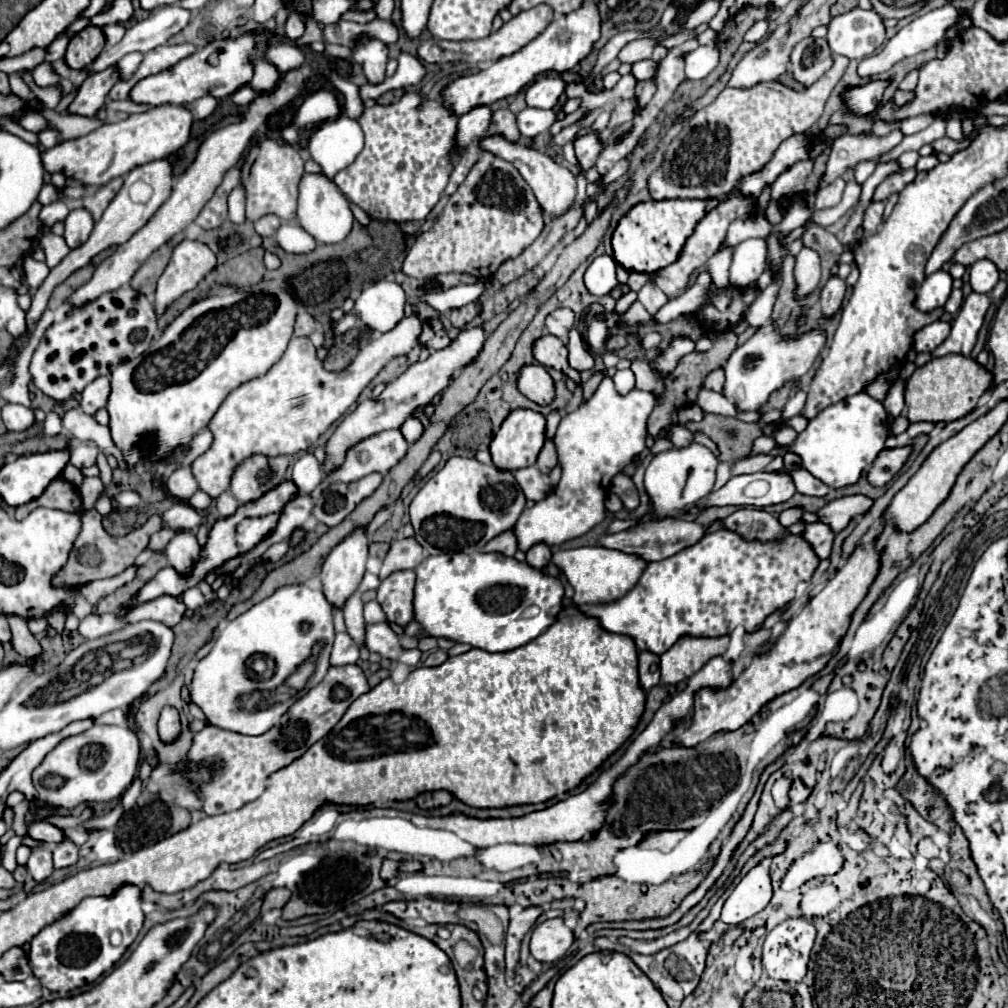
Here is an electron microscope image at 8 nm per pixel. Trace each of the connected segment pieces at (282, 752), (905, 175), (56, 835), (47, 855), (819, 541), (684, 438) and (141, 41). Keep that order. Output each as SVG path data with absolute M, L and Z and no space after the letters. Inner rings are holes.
M346 664L346 666L332 666L326 674L326 678L308 692L302 700L294 702L290 710L286 712L286 722L282 726L270 728L270 732L260 736L244 736L238 732L222 730L218 726L206 726L194 736L194 744L190 748L188 760L190 762L202 762L220 758L224 762L222 770L214 774L212 782L202 784L200 798L204 802L206 814L224 814L242 808L244 804L256 800L262 790L266 788L266 780L276 770L288 766L298 756L304 754L306 748L312 746L318 738L326 736L332 726L342 718L346 708L364 692L368 692L368 680L358 664ZM336 690L344 692L344 698L336 698Z
M910 168L910 170L904 170L904 172L898 172L898 174L892 174L888 176L876 190L874 190L874 196L872 196L872 202L874 200L886 200L888 196L892 196L894 192L902 192L906 184L910 184L916 176L916 170Z
M38 820L34 824L28 826L28 834L36 840L46 840L46 842L62 842L64 840L64 832L62 828L50 824L50 822L44 822L44 820Z
M42 846L34 848L32 854L30 854L30 860L28 860L26 868L28 868L30 876L32 876L36 882L46 880L46 878L54 872L54 866L52 866L52 852L46 850L46 848L42 848Z
M814 522L814 524L808 524L806 530L804 530L804 536L806 540L814 546L814 552L818 554L818 558L826 560L832 552L832 542L834 542L834 532L830 530L830 526L826 526L824 522Z
M672 424L672 444L676 446L676 448L686 448L686 446L690 446L692 444L692 440L694 440L694 436L692 436L692 432L688 430L688 428L684 428L684 426L678 426L678 424Z
M164 6L154 10L146 20L134 24L128 28L126 36L116 46L106 46L102 54L88 66L90 74L102 72L108 66L114 66L124 54L130 52L148 52L156 46L166 44L166 40L180 32L190 22L190 10L184 10L180 6Z

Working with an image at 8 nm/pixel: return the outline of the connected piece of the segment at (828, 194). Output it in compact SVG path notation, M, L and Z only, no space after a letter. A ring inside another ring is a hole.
M836 178L834 182L830 182L824 188L818 188L814 208L816 210L822 210L822 208L834 208L834 206L838 206L840 200L842 200L844 188L846 188L846 182L842 178Z

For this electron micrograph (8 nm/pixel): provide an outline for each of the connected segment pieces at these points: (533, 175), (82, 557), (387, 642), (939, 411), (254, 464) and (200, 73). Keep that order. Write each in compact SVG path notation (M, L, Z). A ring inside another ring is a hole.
M492 136L492 138L480 140L478 146L482 150L490 150L492 154L496 154L496 156L512 162L518 168L518 172L522 174L522 178L528 182L528 186L532 188L534 196L538 198L538 204L542 206L544 220L558 218L558 216L566 214L566 210L570 210L570 206L574 204L574 198L576 198L576 178L564 166L556 164L542 150L534 150L534 148L528 148L528 146L522 146L522 144L508 142L502 136Z
M90 510L82 516L82 532L78 536L78 540L74 542L74 548L70 552L70 560L68 564L56 574L54 578L54 584L56 586L72 586L72 588L80 588L92 580L98 580L98 578L108 578L108 576L116 576L120 574L122 570L126 570L130 564L134 564L134 560L148 548L148 542L150 542L150 536L154 532L158 532L162 528L162 518L160 516L150 516L148 522L130 532L128 536L124 538L116 538L116 536L110 536L104 526L102 526L102 516L96 512L96 510Z
M388 622L366 626L366 646L370 652L378 652L382 658L392 662L406 662L408 666L416 666L420 662L420 650L404 650L400 646L398 634L392 630Z
M948 354L916 368L906 382L906 406L910 422L951 422L971 412L978 398L992 388L992 372L970 356Z
M256 454L244 460L236 468L232 476L230 492L234 494L240 506L246 502L254 502L268 490L276 488L286 478L288 466L290 466L290 458L286 456L268 458L268 456Z
M242 34L236 40L214 40L206 48L194 52L190 58L184 58L178 62L178 66L172 66L170 70L162 70L158 74L152 74L150 78L142 78L136 82L136 86L130 90L128 100L136 104L148 104L148 106L160 106L160 104L190 104L202 96L214 96L224 98L232 92L236 92L240 86L248 84L252 80L252 50L256 42L268 42L274 34Z

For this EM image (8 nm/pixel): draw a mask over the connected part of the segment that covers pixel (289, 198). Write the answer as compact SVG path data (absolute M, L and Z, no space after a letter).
M266 138L250 148L248 160L242 166L242 184L246 190L246 218L258 220L266 214L276 214L286 222L294 222L294 210L298 202L298 182L304 176L304 162L296 148Z

